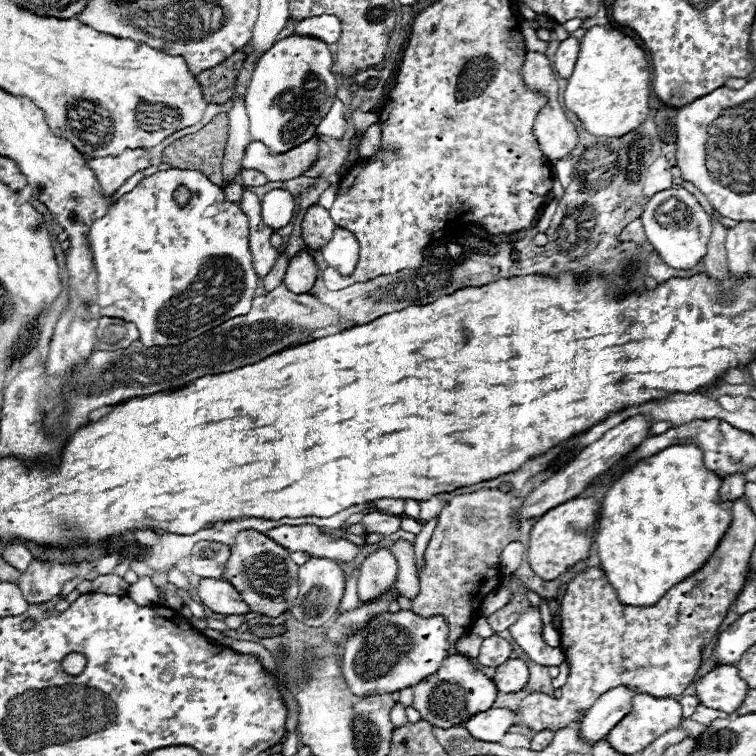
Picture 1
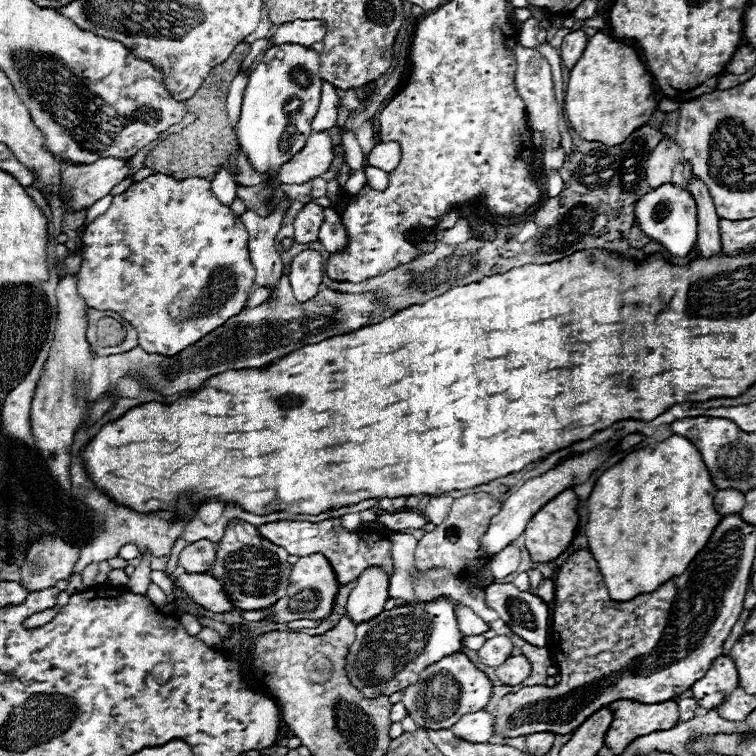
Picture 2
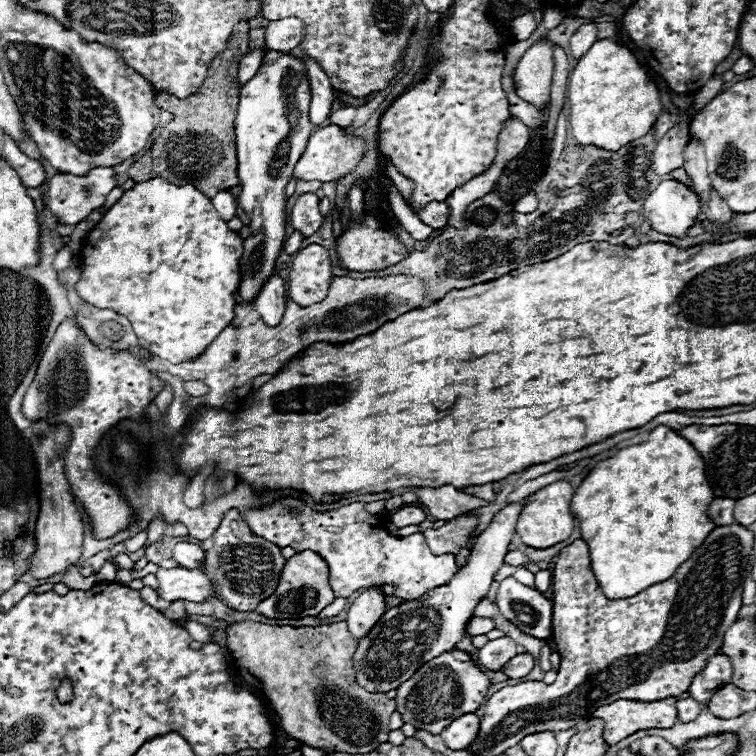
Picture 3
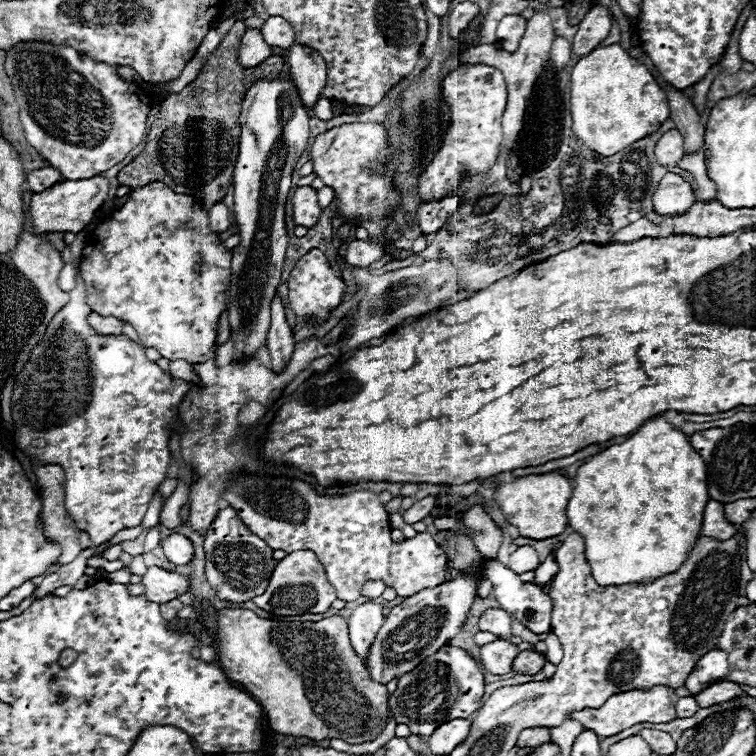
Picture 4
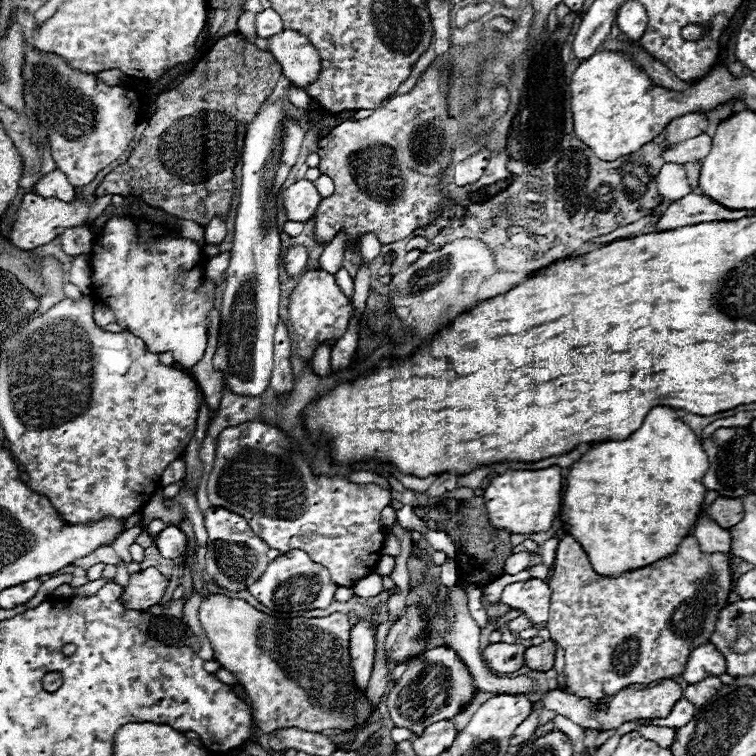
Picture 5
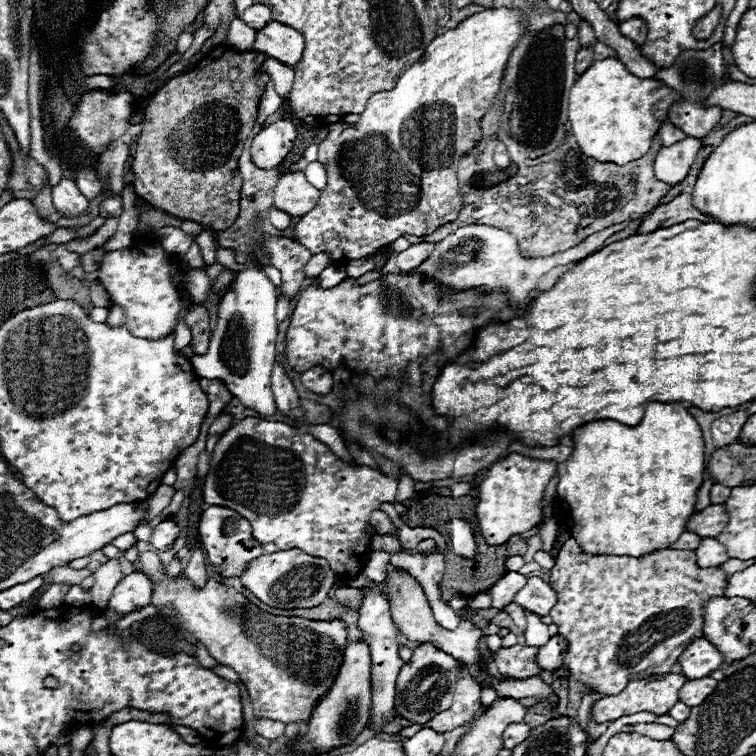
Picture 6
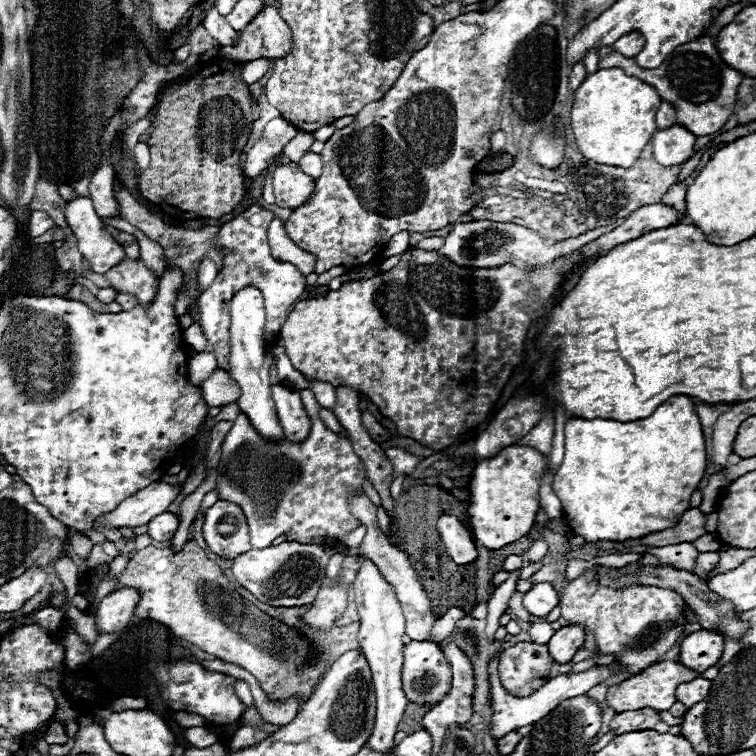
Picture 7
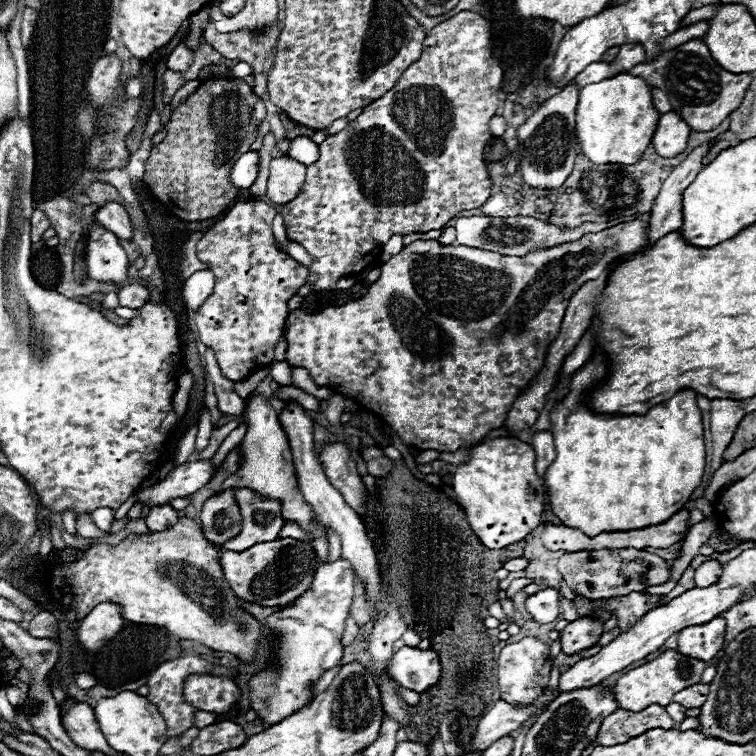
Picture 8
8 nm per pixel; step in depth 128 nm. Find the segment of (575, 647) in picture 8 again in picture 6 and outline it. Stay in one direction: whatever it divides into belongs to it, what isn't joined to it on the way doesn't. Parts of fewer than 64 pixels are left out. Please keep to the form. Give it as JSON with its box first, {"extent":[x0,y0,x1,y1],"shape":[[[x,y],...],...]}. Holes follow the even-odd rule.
{"extent":[536,623,566,675],"shape":[[[552,623],[548,626],[549,633],[552,636],[544,646],[538,648],[538,656],[536,662],[540,662],[542,670],[556,670],[558,675],[558,668],[562,668],[564,664],[564,652],[566,652],[566,638],[564,636],[554,636],[558,634],[557,626]]]}

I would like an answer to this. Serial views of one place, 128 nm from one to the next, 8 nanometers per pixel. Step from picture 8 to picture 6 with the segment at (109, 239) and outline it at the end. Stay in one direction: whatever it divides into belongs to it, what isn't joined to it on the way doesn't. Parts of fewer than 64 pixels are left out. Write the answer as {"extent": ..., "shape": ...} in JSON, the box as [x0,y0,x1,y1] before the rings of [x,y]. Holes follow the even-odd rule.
{"extent":[52,178,88,216],"shape":[[[66,178],[52,186],[52,202],[62,216],[78,216],[88,210],[88,200],[82,196],[78,186]]]}

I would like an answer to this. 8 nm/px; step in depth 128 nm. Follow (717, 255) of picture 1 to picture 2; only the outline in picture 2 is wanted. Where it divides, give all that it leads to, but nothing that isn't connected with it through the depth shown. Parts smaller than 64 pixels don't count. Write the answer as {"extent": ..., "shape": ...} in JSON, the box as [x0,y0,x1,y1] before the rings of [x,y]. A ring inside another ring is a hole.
{"extent":[688,178,724,258],"shape":[[[692,178],[688,192],[694,196],[698,206],[698,244],[696,244],[698,254],[702,258],[712,258],[712,254],[724,254],[720,242],[720,226],[718,226],[720,218],[716,214],[706,184],[698,178]]]}

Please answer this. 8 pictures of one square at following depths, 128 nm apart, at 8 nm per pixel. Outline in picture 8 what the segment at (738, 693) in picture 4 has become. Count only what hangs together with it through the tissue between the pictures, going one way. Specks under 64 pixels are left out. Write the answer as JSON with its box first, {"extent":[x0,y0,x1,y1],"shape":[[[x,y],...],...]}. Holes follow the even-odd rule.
{"extent":[672,684,708,708],"shape":[[[694,684],[680,690],[680,694],[674,694],[672,702],[678,702],[684,708],[700,708],[706,702],[706,694],[708,694],[708,684]]]}

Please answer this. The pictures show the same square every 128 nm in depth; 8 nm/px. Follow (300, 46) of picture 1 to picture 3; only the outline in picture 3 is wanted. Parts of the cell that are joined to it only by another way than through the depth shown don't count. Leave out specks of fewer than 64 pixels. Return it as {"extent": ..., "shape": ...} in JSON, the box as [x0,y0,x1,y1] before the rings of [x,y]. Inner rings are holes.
{"extent":[234,50,314,302],"shape":[[[268,50],[256,76],[240,90],[238,114],[234,122],[238,176],[242,180],[240,204],[250,218],[252,240],[244,240],[242,254],[242,284],[240,302],[250,302],[258,296],[262,284],[276,266],[276,258],[284,244],[286,226],[286,196],[284,188],[292,178],[294,164],[304,154],[314,126],[310,124],[310,80],[302,58],[290,52]],[[288,146],[288,148],[278,148]]]}

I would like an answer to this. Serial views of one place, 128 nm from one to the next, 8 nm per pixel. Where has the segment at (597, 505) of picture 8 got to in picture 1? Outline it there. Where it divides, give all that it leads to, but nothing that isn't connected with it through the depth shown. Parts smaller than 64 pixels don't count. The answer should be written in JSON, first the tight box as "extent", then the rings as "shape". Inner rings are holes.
{"extent":[596,444,732,606],"shape":[[[680,444],[640,460],[632,470],[610,484],[602,500],[602,518],[596,528],[596,550],[602,570],[622,604],[654,606],[676,582],[682,582],[708,562],[732,524],[732,502],[720,498],[722,482],[724,480],[716,472],[704,468],[704,454],[700,448]]]}

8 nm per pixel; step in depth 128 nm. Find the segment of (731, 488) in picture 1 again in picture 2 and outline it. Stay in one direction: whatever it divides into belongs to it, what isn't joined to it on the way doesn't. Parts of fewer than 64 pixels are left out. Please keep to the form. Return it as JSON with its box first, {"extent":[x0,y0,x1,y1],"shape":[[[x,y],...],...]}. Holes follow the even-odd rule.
{"extent":[714,490,744,516],"shape":[[[718,490],[714,496],[714,506],[722,516],[740,512],[744,508],[744,494],[740,490]]]}

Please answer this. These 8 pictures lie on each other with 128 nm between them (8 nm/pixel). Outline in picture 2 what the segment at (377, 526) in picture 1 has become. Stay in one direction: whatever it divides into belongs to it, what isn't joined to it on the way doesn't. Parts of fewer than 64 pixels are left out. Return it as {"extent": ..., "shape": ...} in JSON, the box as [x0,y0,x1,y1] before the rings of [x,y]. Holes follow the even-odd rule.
{"extent":[374,510,426,532],"shape":[[[402,510],[402,512],[394,512],[394,514],[386,512],[386,514],[376,516],[374,522],[392,530],[392,532],[398,532],[404,528],[420,528],[422,524],[426,524],[424,516],[418,512],[412,512],[412,510]]]}

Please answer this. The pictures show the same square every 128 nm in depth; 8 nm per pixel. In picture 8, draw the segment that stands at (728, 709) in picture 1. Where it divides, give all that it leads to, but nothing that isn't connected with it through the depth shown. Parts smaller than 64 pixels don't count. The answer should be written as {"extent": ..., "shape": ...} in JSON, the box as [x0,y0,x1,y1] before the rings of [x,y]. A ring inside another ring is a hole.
{"extent":[678,616,726,664],"shape":[[[722,616],[710,620],[708,624],[688,626],[678,632],[678,652],[690,658],[700,658],[704,664],[722,650],[724,646],[726,622]]]}

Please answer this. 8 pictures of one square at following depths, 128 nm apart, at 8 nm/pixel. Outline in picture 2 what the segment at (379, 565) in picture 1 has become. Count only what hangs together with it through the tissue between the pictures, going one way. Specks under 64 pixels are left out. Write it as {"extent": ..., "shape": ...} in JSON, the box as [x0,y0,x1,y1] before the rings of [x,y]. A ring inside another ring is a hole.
{"extent":[346,566,390,622],"shape":[[[370,566],[356,580],[356,588],[352,590],[346,604],[346,614],[354,622],[364,622],[378,616],[384,610],[384,602],[390,598],[388,588],[390,576],[386,570],[380,566]]]}

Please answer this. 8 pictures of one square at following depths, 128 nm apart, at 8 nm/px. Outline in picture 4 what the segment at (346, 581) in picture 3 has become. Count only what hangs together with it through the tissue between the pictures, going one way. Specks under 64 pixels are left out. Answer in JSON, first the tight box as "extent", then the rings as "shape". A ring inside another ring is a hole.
{"extent":[224,476,450,602],"shape":[[[238,476],[230,488],[224,492],[224,500],[238,512],[240,520],[248,526],[250,532],[266,540],[266,544],[274,550],[296,552],[296,550],[312,550],[318,560],[326,566],[328,582],[332,582],[336,596],[340,600],[352,602],[362,594],[362,586],[368,580],[382,580],[386,586],[394,588],[398,596],[408,598],[424,588],[434,588],[444,582],[450,570],[450,556],[428,532],[418,532],[416,538],[404,542],[392,542],[390,524],[384,506],[380,504],[374,492],[350,492],[344,496],[322,496],[312,490],[310,484],[296,478],[268,478],[268,476]]]}

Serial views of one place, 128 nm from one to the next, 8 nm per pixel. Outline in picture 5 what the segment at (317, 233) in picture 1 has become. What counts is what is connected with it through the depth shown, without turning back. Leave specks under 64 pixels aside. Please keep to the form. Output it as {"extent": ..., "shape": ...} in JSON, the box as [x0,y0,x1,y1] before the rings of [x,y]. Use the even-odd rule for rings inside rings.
{"extent":[282,180,322,222],"shape":[[[298,180],[296,184],[288,186],[282,194],[284,198],[284,210],[288,220],[292,222],[306,222],[314,216],[322,196],[314,188],[310,180]]]}

